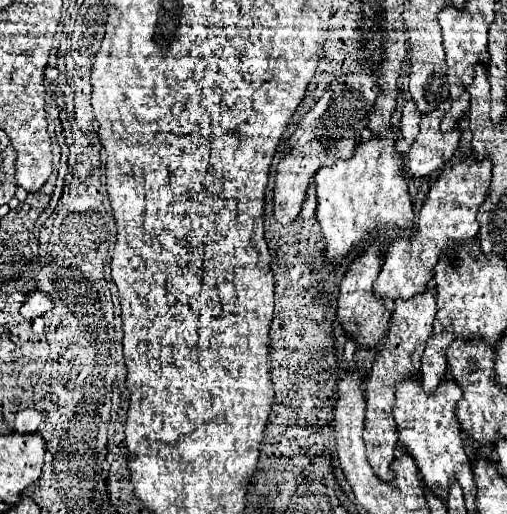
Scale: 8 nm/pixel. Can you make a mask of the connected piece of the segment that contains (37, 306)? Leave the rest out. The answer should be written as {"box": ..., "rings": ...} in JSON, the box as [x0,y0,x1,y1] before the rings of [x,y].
{"box":[20,291,54,321],"rings":[[[32,291],[32,293],[26,295],[26,301],[24,301],[20,313],[22,313],[24,319],[32,321],[32,319],[44,315],[46,311],[50,311],[52,307],[54,307],[54,303],[52,303],[52,297],[48,293],[44,293],[44,291]]]}

